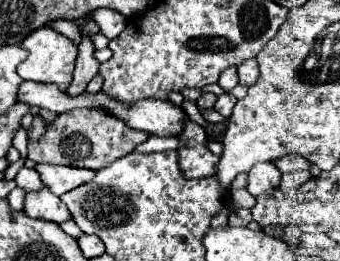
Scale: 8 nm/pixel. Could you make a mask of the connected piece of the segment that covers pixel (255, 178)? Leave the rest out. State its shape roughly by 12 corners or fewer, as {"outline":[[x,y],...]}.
{"outline":[[255,163],[249,171],[251,195],[277,187],[281,171],[273,163]]}

